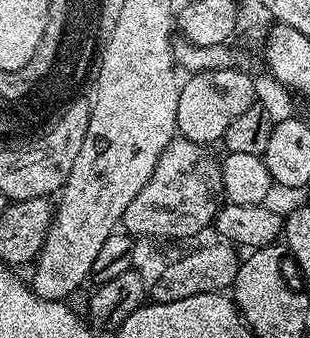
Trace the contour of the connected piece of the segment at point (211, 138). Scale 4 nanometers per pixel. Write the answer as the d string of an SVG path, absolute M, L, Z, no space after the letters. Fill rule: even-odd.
M231 68L228 70L199 70L191 73L190 78L181 83L178 92L178 107L176 108L176 120L178 121L177 133L181 137L200 142L203 144L214 144L210 142L221 143L228 132L228 124L236 120L238 116L248 112L248 108L255 105L254 82L246 74L241 74L241 69Z

